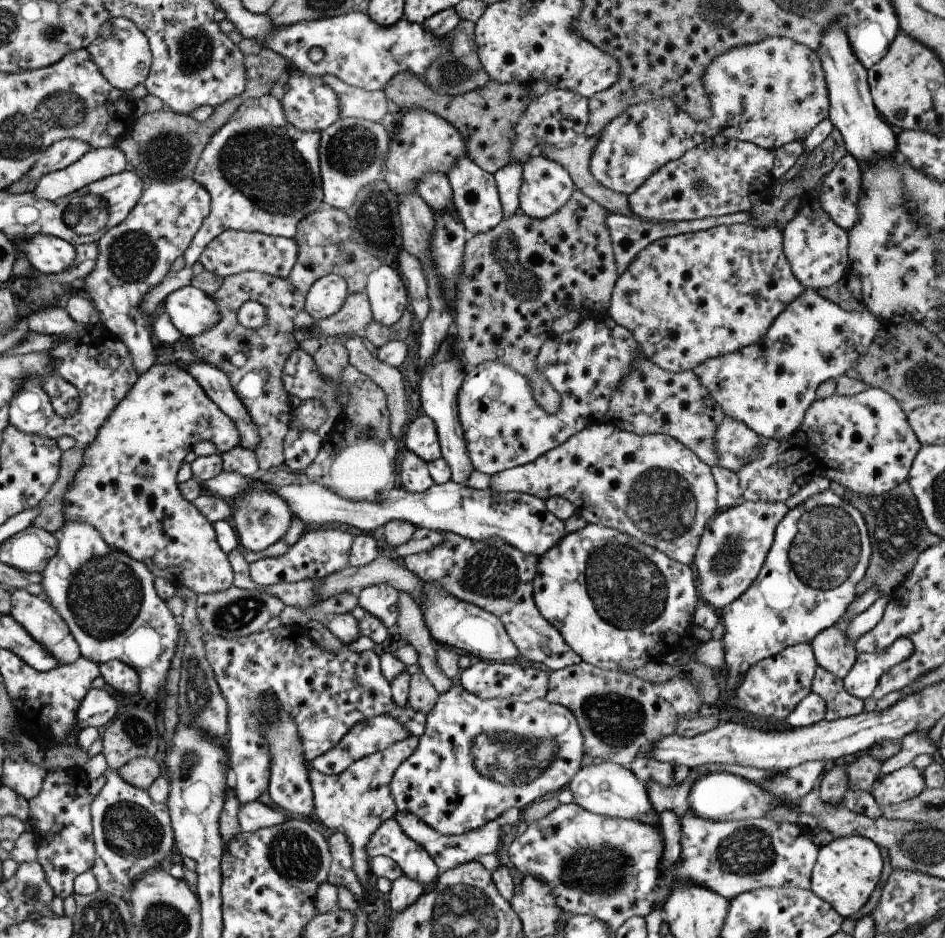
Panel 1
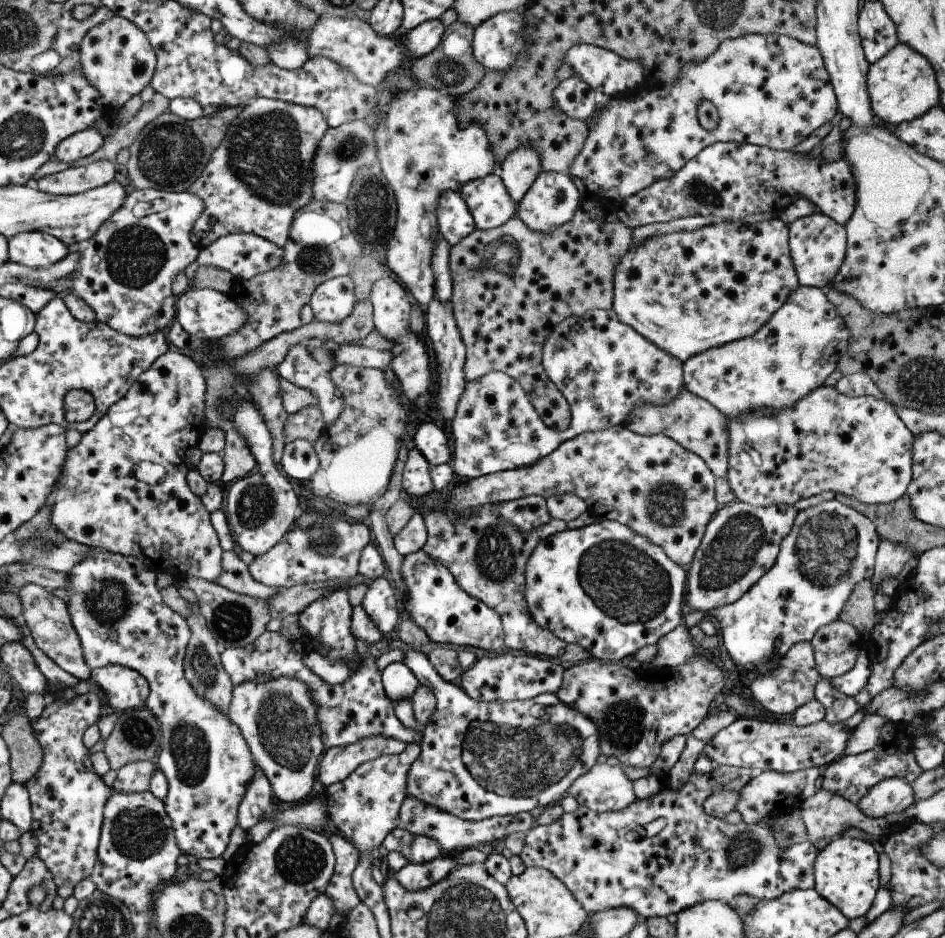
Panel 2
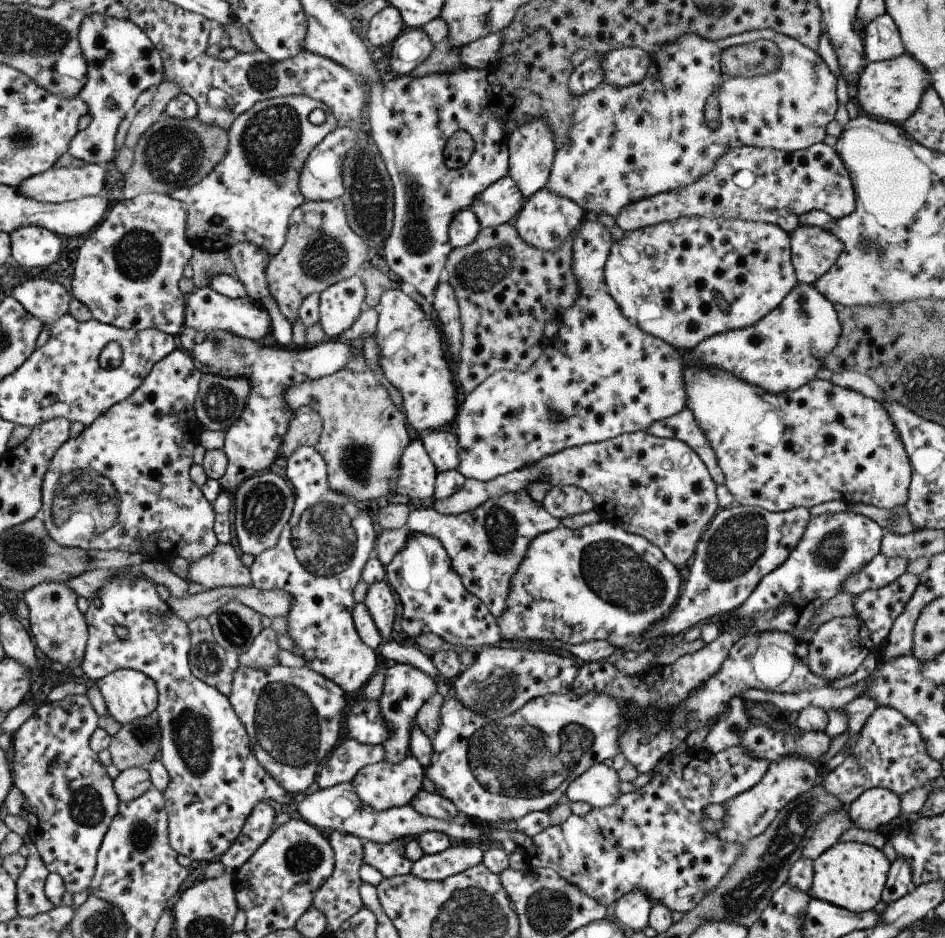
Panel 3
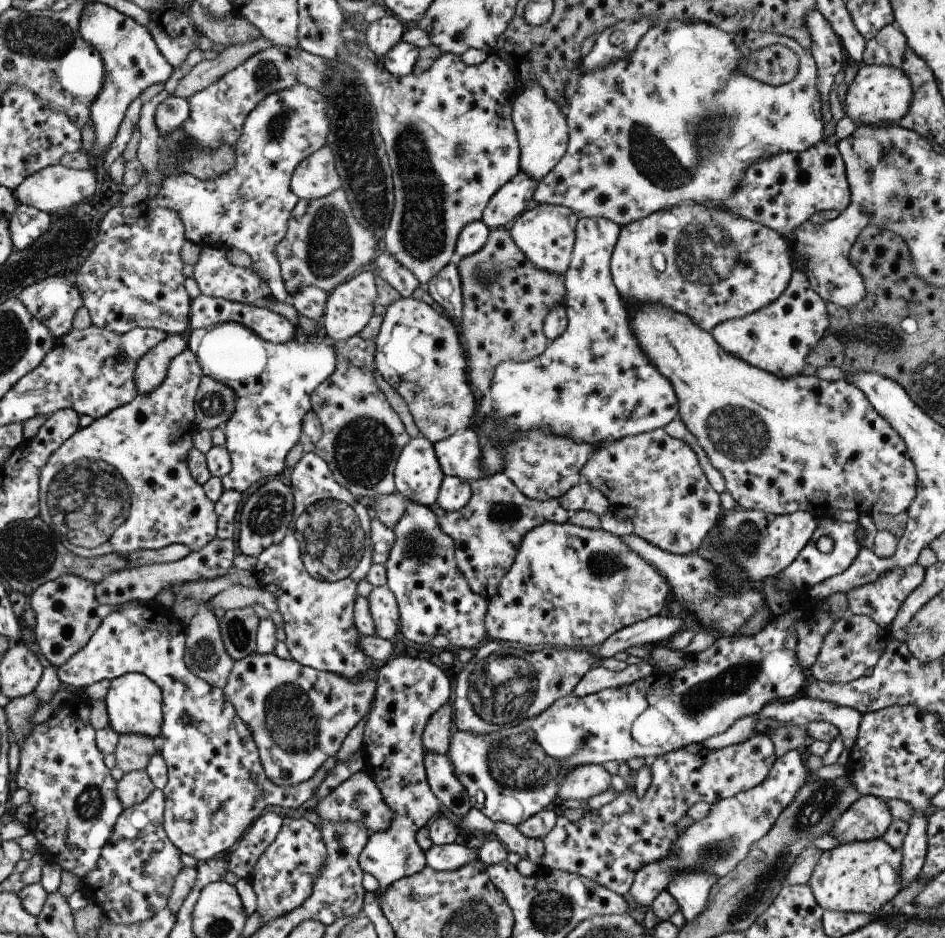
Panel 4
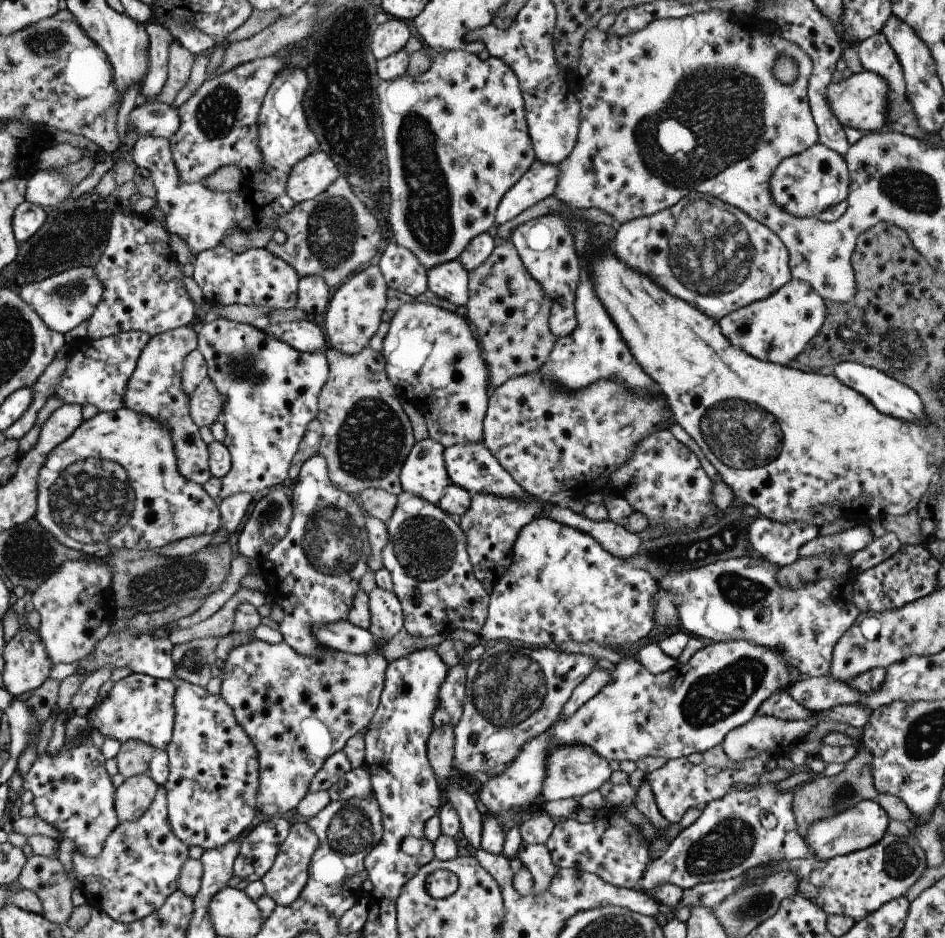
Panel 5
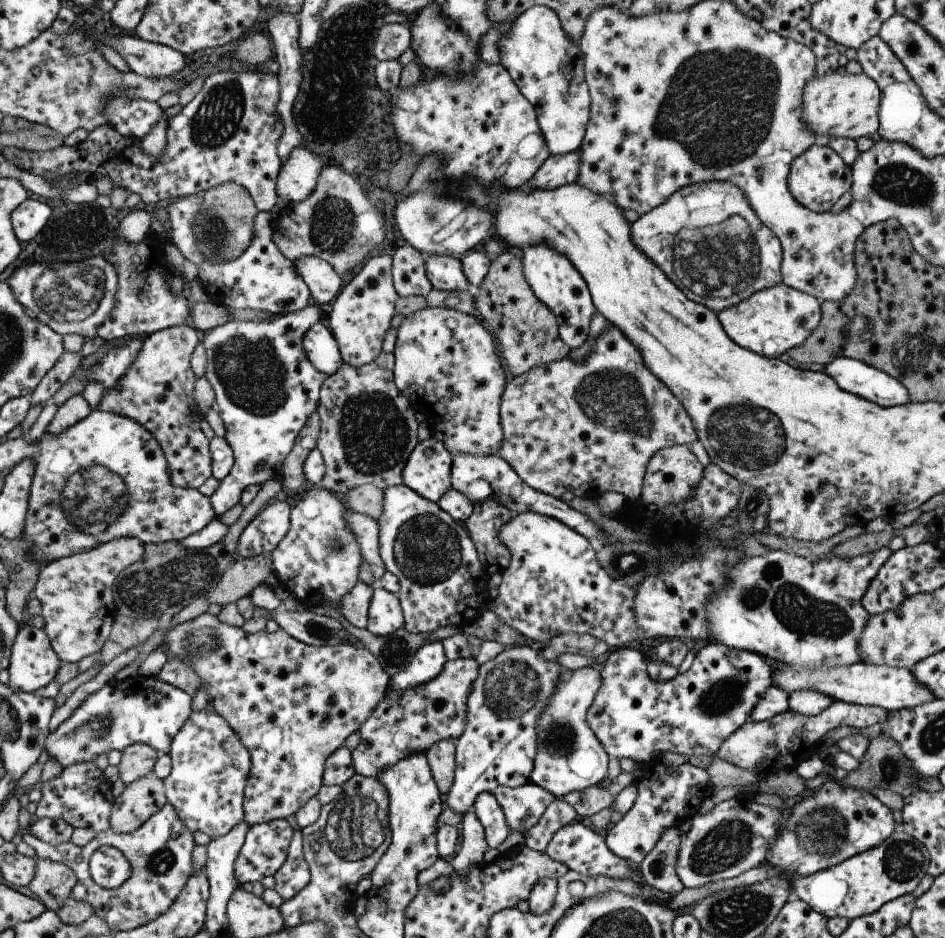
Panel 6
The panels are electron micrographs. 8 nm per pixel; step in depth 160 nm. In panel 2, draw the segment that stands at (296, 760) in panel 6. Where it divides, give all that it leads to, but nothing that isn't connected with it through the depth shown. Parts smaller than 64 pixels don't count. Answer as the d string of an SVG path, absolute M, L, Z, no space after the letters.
M277 677L266 681L247 681L234 686L226 715L240 730L253 762L265 775L273 796L281 803L297 804L313 788L315 766L325 750L310 688L294 678Z

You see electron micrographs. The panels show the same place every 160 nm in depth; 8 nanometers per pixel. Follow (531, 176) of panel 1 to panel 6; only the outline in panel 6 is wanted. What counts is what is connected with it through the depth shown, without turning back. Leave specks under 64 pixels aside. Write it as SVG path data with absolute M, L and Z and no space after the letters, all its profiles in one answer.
M545 243L529 245L518 253L523 278L528 282L535 298L556 318L558 337L571 349L580 347L588 337L590 320L596 313L585 281L565 255L559 254Z

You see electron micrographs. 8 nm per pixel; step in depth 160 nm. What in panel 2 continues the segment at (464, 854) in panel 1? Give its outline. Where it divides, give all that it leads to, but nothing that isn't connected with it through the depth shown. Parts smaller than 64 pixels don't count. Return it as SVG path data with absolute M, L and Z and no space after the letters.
M407 795L398 810L397 820L399 828L408 830L414 835L425 835L435 839L443 855L456 855L459 851L465 850L466 848L476 848L476 846L483 844L483 842L495 842L495 840L504 839L509 834L513 834L513 832L523 832L525 834L533 826L535 817L536 811L525 811L514 814L513 816L505 815L504 817L489 817L480 821L466 821L462 818L457 818L455 815L436 809L426 802L421 802L417 797Z

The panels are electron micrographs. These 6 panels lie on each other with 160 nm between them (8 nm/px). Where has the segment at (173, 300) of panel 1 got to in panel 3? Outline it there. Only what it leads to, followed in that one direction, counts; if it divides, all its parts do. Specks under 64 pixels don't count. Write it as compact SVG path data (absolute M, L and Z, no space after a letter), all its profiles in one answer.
M208 287L196 288L185 295L183 308L184 327L195 331L201 331L205 335L209 332L229 332L239 338L247 338L251 341L261 340L270 334L271 320L264 308L248 297L231 299L217 294Z

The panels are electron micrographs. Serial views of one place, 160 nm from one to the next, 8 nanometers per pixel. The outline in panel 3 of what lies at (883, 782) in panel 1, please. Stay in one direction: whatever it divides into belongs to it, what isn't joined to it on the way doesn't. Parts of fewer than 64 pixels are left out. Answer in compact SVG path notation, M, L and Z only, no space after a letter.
M871 788L859 794L846 807L847 816L853 826L862 830L880 831L900 814L899 795L885 788Z

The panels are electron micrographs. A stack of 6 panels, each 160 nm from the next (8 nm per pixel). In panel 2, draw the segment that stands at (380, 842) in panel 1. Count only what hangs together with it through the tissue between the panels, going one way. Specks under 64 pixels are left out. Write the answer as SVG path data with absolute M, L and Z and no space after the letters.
M395 827L381 844L385 850L400 852L409 863L430 861L442 854L435 839L414 835L408 830Z

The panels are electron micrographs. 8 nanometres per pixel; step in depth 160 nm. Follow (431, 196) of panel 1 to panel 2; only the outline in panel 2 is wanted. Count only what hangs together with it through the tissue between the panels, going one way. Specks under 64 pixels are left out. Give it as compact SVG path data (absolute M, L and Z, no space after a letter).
M445 191L438 198L435 214L438 234L449 246L473 232L474 222L460 194Z

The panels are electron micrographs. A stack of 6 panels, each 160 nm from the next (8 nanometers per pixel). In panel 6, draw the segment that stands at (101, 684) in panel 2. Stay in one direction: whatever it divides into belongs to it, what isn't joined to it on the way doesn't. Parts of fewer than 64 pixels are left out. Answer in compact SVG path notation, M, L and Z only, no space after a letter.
M135 675L122 681L112 679L99 690L88 694L75 711L61 722L57 728L48 732L43 752L47 752L48 756L55 759L62 768L77 763L90 763L99 754L107 754L109 751L121 752L133 743L150 746L159 754L167 755L173 737L179 732L179 728L191 714L192 710L189 704L190 696L186 692L157 680L155 676L146 678Z

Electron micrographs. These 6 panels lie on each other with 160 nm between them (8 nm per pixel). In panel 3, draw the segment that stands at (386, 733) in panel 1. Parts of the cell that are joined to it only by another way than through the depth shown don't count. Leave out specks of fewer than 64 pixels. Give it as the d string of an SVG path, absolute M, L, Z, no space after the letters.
M345 738L329 752L329 758L321 766L315 781L319 789L350 782L357 770L361 770L367 764L383 761L383 756L383 746L359 744L355 740Z

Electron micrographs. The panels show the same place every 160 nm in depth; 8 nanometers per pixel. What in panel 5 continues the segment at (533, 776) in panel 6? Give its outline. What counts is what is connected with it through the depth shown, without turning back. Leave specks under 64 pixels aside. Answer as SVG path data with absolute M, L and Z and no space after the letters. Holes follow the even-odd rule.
M593 669L577 686L572 690L571 696L563 705L560 712L560 718L564 719L570 717L586 700L589 700L594 694L597 694L610 681L610 674L603 669ZM557 745L549 749L545 755L545 778L541 785L541 797L545 802L574 799L598 789L609 778L610 770L607 763L587 745Z

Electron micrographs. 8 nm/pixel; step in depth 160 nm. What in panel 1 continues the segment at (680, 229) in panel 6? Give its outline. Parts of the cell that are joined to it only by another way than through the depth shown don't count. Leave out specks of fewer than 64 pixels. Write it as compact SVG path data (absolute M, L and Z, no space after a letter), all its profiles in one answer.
M773 221L768 226L760 227L751 223L733 223L732 225L717 225L704 231L692 233L681 233L670 237L660 238L642 248L629 262L627 268L618 276L614 282L610 295L609 306L606 307L607 314L612 318L613 325L619 325L629 331L639 347L642 348L643 356L655 366L664 371L676 373L679 371L691 371L693 367L710 358L721 357L744 346L756 344L764 337L773 319L788 305L795 300L804 287L793 276L789 263L782 251L782 232Z

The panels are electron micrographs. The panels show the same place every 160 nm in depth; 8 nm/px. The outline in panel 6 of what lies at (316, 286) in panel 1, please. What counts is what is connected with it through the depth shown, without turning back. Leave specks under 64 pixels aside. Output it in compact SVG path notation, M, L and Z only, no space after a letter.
M381 254L369 258L363 267L337 293L324 312L324 321L337 343L342 362L360 367L371 362L380 352L382 340L394 315L395 292L392 276L392 256Z

